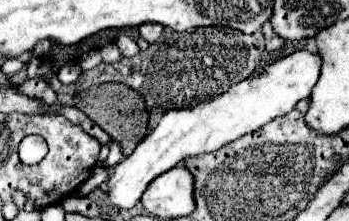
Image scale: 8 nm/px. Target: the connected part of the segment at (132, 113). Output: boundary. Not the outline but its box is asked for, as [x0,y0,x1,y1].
[73,83,147,157]

